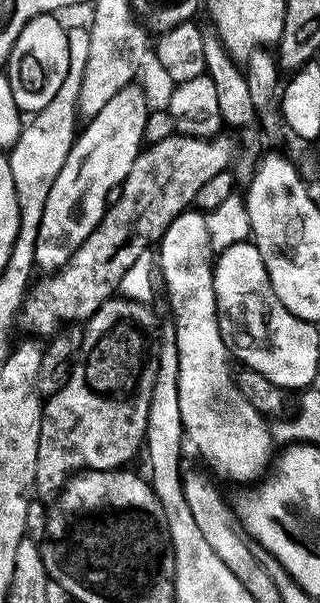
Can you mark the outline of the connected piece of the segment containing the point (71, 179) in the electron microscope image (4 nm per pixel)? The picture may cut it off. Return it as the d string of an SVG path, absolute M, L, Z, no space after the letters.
M137 86L119 90L86 124L89 125L76 133L63 170L55 174L51 194L47 194L47 206L43 206L43 222L39 222L39 238L35 242L35 265L45 274L58 272L71 254L91 238L110 205L108 194L127 178L131 162L135 162L143 147L145 96Z

